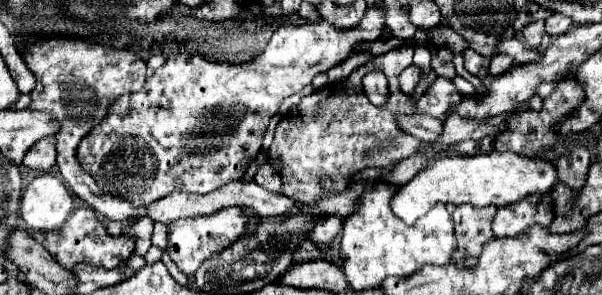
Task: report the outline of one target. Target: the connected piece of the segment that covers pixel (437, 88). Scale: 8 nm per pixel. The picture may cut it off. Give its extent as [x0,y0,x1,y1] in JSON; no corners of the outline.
[416,78,464,118]

